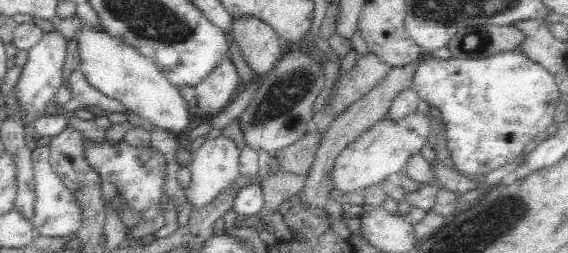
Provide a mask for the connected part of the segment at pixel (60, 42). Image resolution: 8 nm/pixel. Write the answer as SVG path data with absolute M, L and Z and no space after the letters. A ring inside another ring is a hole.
M59 30L45 32L41 34L39 42L28 50L28 60L22 67L22 75L16 82L16 96L22 106L22 112L27 112L22 118L25 125L29 125L35 118L38 118L49 106L49 102L54 99L56 91L64 80L63 67L66 59L67 41Z

